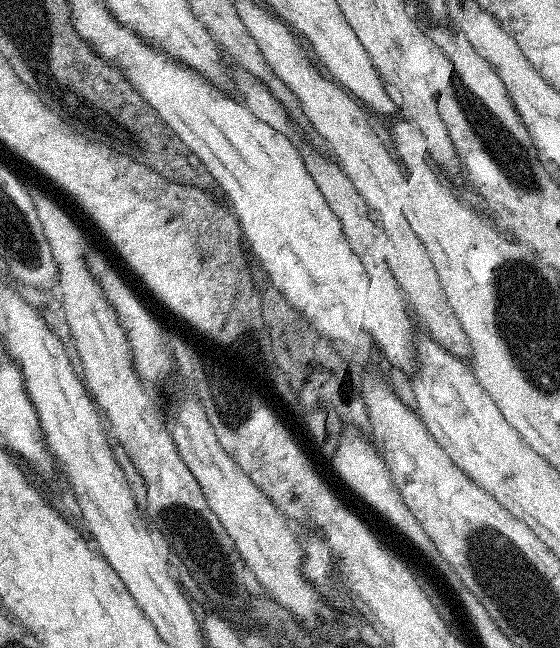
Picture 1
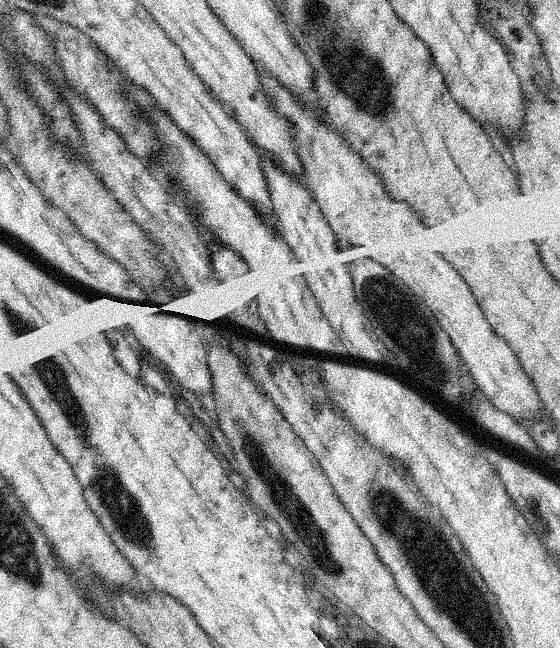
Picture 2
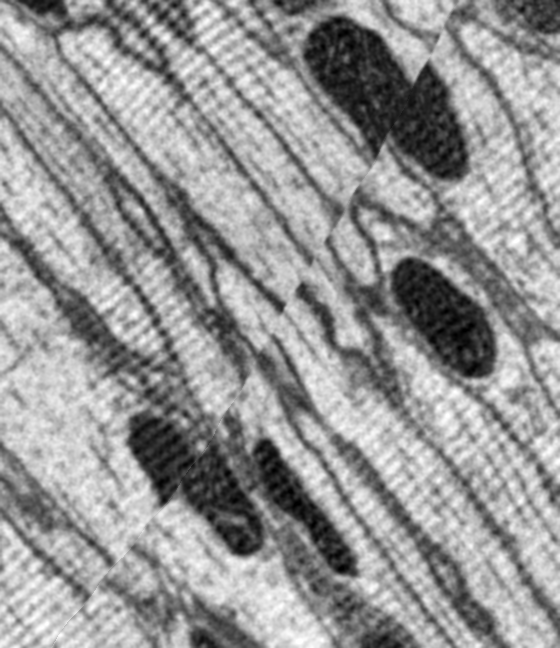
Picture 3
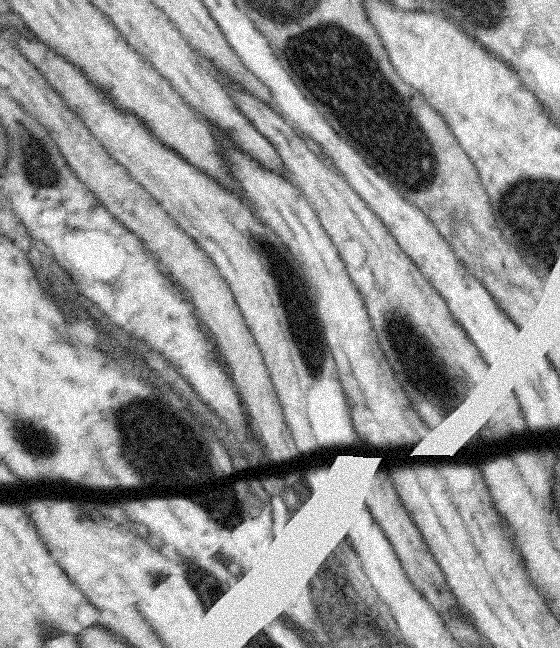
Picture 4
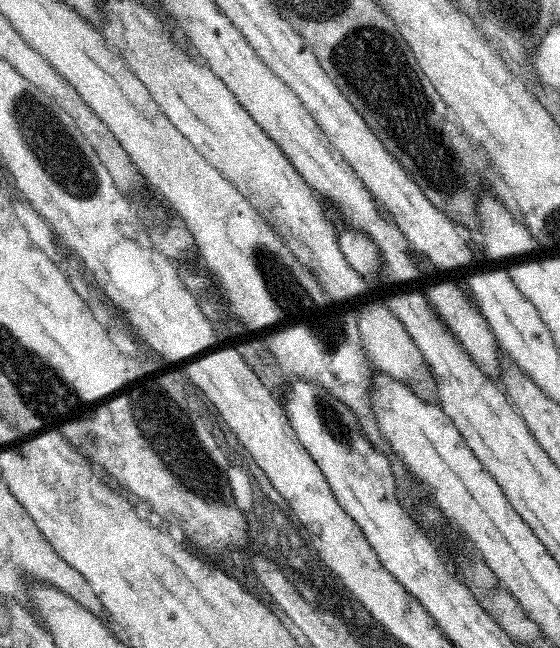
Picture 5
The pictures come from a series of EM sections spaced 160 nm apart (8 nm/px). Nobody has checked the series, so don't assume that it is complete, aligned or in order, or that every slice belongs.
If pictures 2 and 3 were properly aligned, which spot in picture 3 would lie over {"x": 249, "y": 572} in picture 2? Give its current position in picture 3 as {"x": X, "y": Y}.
{"x": 231, "y": 550}

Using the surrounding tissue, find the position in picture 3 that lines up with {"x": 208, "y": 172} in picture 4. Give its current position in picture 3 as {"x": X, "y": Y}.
{"x": 208, "y": 178}

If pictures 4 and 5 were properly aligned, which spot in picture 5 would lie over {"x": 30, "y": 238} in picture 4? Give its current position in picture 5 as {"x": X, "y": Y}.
{"x": 70, "y": 254}

